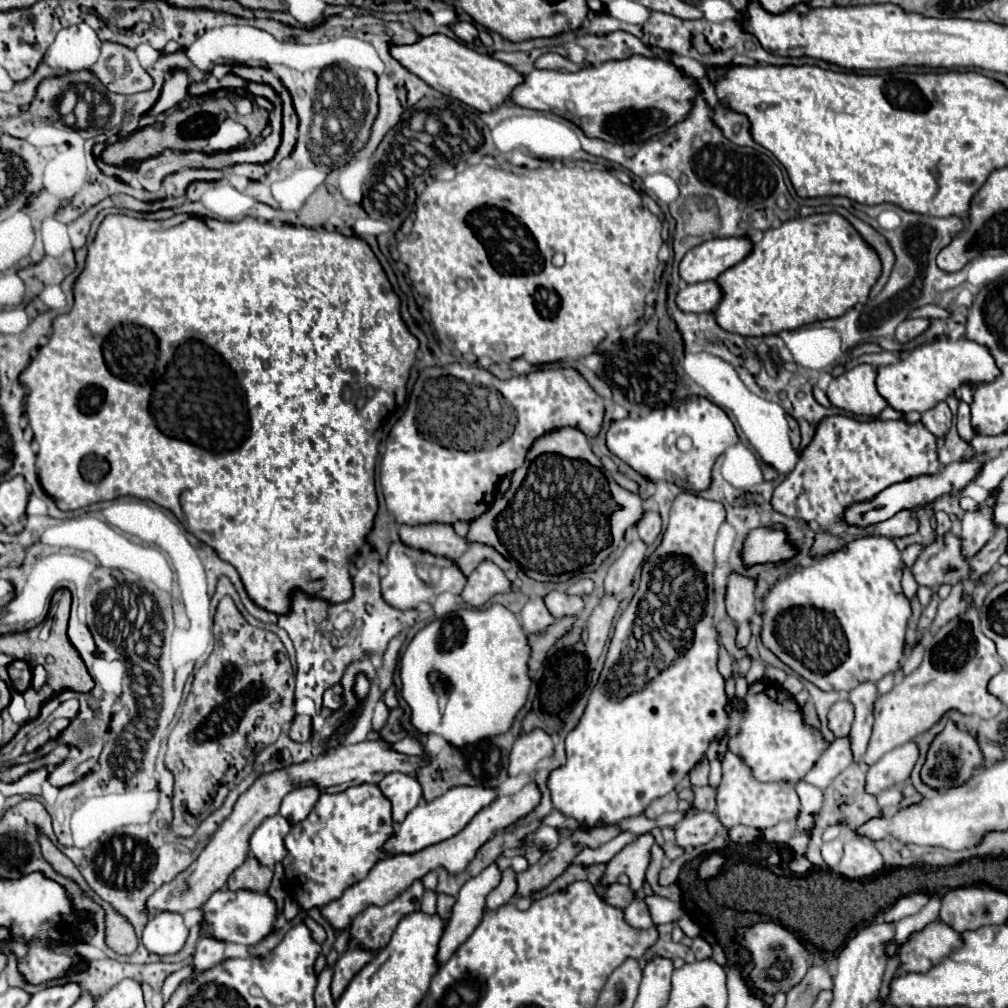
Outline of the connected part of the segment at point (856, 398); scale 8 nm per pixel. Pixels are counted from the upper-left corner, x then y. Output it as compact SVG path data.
M860 364L842 376L834 378L826 390L830 402L856 416L878 418L888 406L880 392L876 390L876 368L870 364Z

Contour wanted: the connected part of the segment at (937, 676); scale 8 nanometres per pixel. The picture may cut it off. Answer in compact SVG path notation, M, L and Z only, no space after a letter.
M974 602L968 606L968 610L960 612L954 620L950 620L946 626L942 626L934 636L930 636L924 652L922 664L908 676L898 676L894 682L894 688L888 694L882 694L874 708L874 730L872 738L866 750L866 764L876 764L888 750L894 746L900 746L904 742L914 740L916 736L928 732L934 724L940 722L940 718L950 710L960 710L960 714L966 716L980 716L980 718L994 718L1002 710L1002 702L988 692L988 682L992 676L996 676L1002 670L1002 662L996 652L996 644L982 634L980 630L980 616L974 606Z

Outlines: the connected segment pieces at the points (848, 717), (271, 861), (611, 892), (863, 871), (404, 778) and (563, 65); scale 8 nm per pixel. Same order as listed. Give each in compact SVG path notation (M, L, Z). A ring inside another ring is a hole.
M848 700L836 702L828 712L828 728L836 738L846 738L850 732L850 724L854 720L854 710Z
M280 814L266 818L250 836L250 854L262 866L276 866L286 854L284 836L288 830L290 824L286 818L280 818Z
M612 884L604 896L604 900L616 908L626 908L628 902L634 900L634 892L630 886L624 884Z
M850 838L844 844L844 856L838 872L846 878L866 878L884 868L882 854L866 838Z
M402 772L386 774L384 780L378 784L378 788L390 800L392 820L396 824L400 824L406 818L406 814L422 800L422 788L418 780L410 774L402 774Z
M548 52L548 54L542 54L534 66L538 70L562 70L562 72L574 72L574 70L580 70L582 66L578 64L572 64L570 60L566 60L564 56L560 54L554 54L554 52Z

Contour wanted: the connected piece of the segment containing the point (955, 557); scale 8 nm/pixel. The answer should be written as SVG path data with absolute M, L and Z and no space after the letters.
M948 534L948 538L940 538L940 542L932 542L930 546L926 546L910 566L914 580L922 584L918 586L916 594L920 604L928 606L930 588L966 582L968 564L970 562L960 556L960 540L954 534Z

